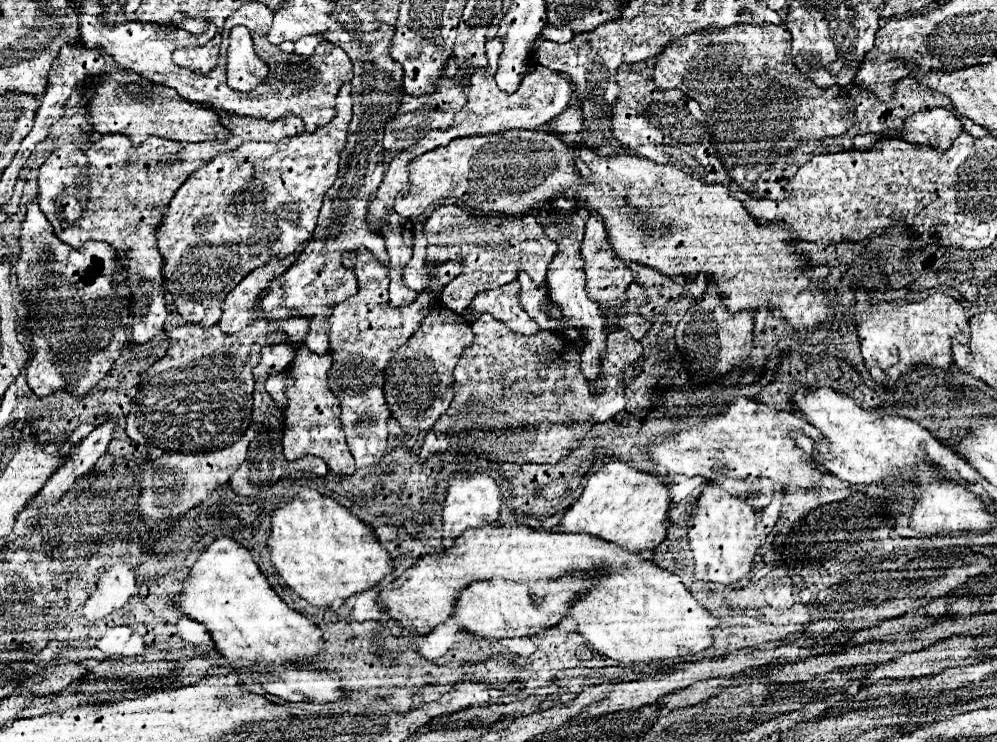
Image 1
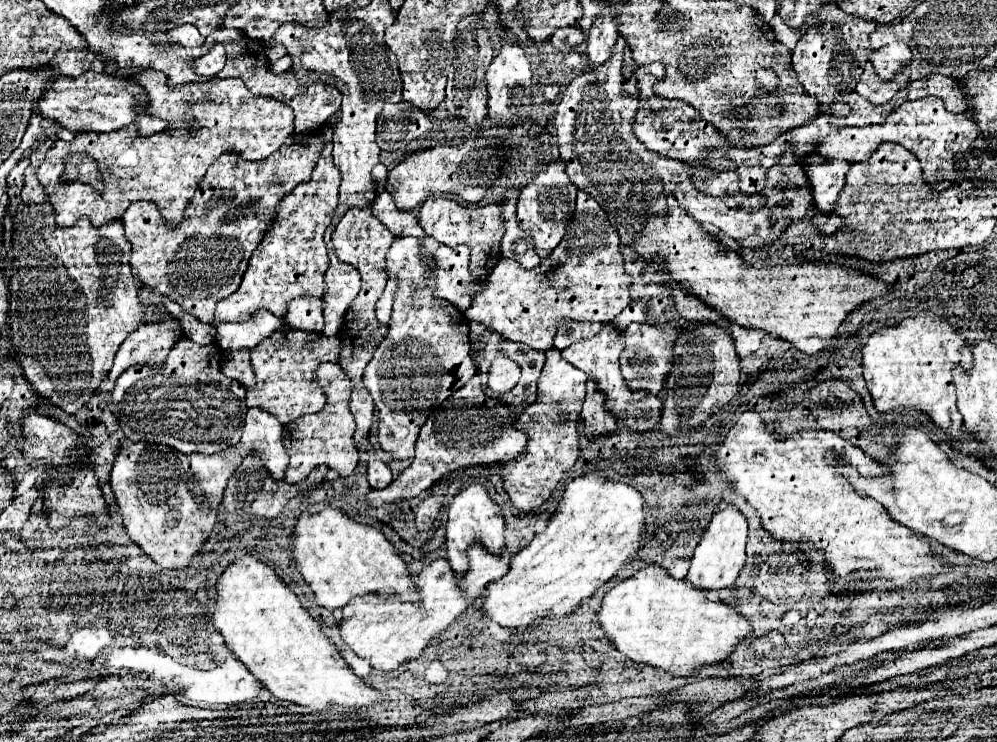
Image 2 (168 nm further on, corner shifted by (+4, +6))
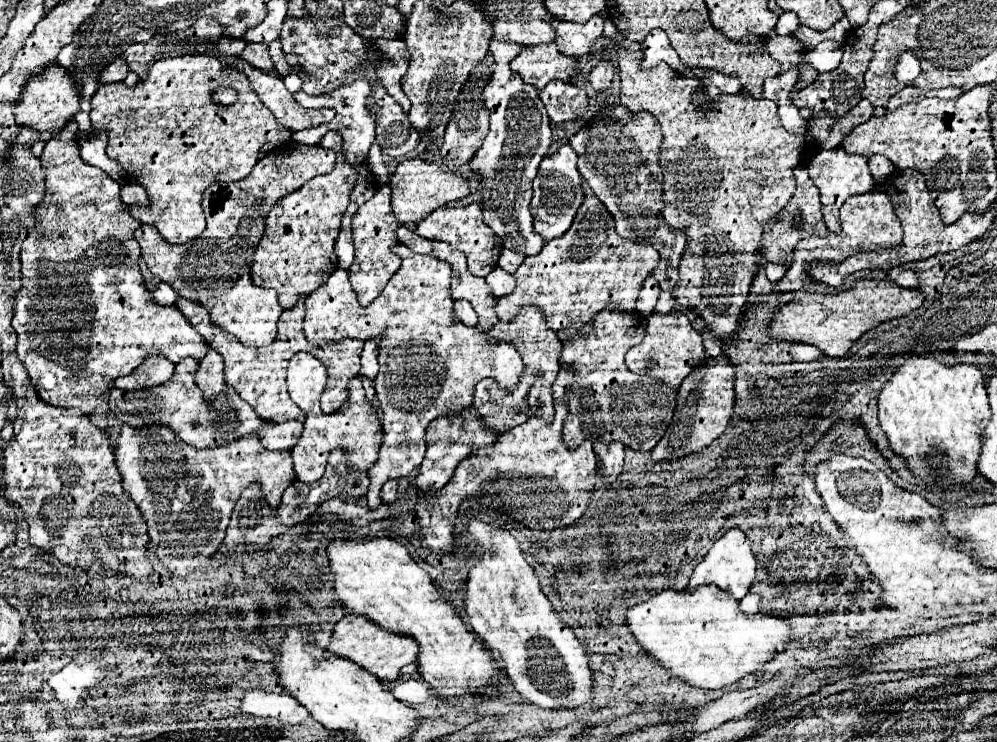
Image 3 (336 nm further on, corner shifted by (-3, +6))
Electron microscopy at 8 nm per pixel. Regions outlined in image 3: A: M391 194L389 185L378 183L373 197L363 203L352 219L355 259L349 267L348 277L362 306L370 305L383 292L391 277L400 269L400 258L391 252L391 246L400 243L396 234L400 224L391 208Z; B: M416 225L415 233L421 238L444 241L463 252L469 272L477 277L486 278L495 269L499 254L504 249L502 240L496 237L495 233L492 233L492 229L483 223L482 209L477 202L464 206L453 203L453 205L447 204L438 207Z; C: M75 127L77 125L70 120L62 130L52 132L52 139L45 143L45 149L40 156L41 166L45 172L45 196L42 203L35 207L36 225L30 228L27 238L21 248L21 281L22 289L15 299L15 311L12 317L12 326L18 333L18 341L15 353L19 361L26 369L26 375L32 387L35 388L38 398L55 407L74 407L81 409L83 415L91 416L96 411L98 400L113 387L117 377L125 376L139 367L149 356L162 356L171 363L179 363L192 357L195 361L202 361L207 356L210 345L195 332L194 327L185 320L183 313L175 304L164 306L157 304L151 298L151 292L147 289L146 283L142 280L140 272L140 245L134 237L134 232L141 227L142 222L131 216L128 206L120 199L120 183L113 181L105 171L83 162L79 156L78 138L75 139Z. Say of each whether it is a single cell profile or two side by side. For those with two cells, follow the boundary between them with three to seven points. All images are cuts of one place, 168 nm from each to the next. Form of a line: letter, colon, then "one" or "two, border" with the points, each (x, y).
A: one
B: one
C: one

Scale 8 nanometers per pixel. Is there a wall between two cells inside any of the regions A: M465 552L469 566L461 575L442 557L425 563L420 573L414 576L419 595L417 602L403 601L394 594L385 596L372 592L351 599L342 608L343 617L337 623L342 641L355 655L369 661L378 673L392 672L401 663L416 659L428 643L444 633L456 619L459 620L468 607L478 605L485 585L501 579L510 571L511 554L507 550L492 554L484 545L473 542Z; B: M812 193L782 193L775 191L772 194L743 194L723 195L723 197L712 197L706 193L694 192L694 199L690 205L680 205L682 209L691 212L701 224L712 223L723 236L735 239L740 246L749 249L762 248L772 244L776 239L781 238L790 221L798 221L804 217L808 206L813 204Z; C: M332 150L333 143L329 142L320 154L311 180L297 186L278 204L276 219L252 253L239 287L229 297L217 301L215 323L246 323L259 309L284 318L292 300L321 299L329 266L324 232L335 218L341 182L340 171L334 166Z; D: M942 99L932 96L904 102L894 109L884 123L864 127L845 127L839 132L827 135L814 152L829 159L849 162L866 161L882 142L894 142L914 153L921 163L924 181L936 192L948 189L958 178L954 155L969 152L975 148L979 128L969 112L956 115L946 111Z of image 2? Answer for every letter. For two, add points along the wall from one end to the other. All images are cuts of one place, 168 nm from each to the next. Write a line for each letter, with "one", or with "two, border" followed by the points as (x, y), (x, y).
A: one
B: one
C: one
D: one

